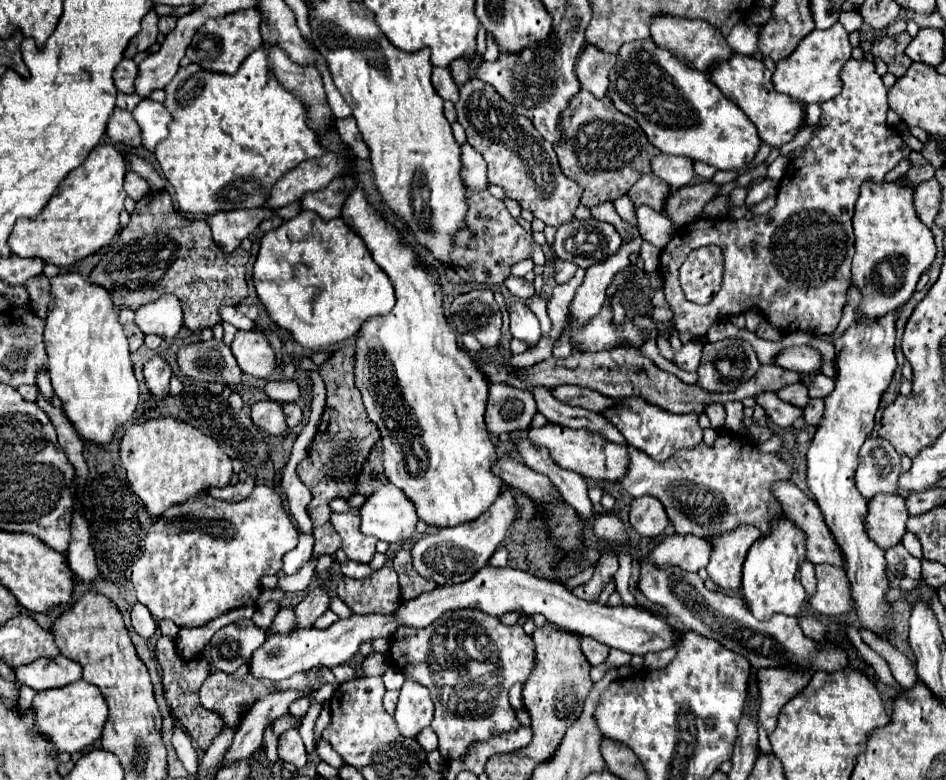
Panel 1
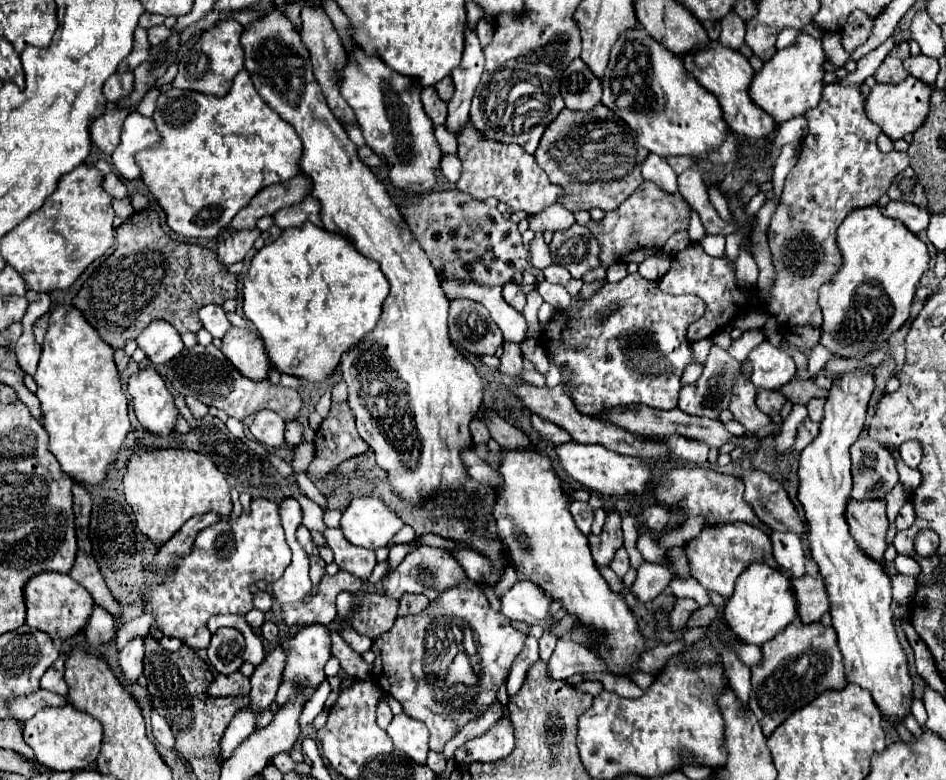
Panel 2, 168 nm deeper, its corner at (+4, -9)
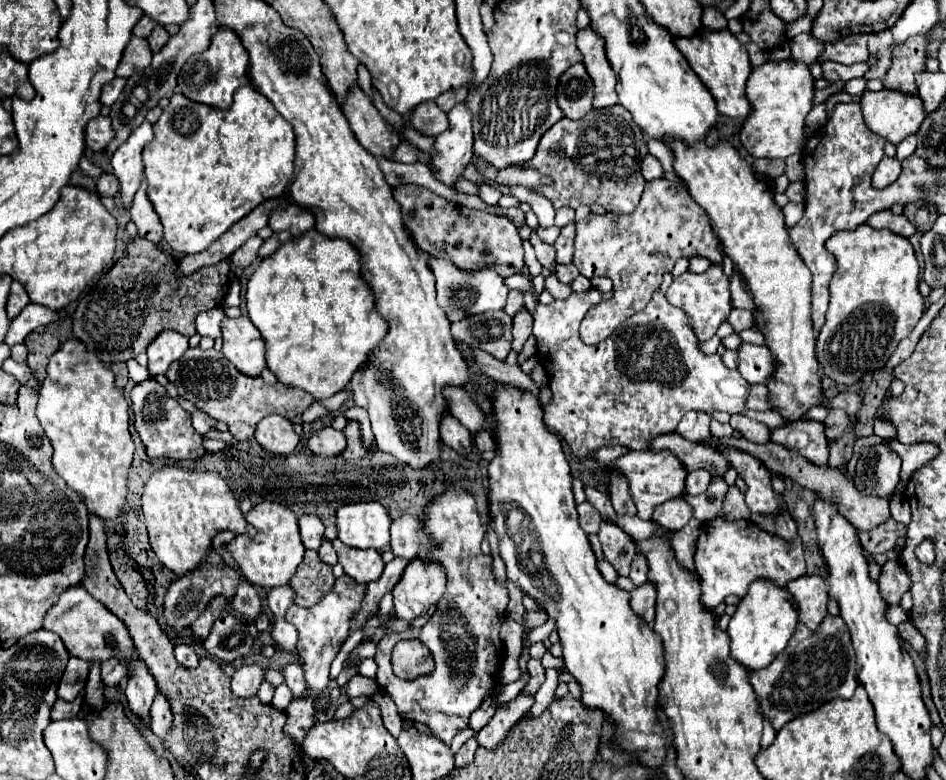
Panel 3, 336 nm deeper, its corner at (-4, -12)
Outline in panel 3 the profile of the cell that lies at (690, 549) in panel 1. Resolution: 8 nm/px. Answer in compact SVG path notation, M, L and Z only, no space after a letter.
M646 582L644 586L638 586L630 592L630 608L644 620L654 620L654 600L656 600L656 588L652 582Z

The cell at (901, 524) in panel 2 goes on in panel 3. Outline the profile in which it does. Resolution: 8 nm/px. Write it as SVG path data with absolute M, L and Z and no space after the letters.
M894 518L880 524L872 532L858 532L860 544L868 554L884 554L894 556L894 544L900 536L906 536L906 526L898 524Z

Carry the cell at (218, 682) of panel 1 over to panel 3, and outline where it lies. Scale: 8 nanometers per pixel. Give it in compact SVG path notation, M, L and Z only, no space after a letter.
M248 664L234 672L232 692L240 698L250 698L258 692L262 682L264 682L264 668L258 664Z

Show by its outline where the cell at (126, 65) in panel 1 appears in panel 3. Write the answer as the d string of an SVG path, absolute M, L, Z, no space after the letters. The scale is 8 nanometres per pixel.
M116 80L114 82L110 82L110 84L106 84L104 88L102 88L102 94L100 94L100 102L102 104L106 104L106 106L112 106L114 102L116 102L116 98L118 98L118 94L122 92L122 88L124 88L124 80L118 84Z

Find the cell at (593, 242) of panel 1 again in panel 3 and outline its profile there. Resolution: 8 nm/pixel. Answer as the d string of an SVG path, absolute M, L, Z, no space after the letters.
M568 224L562 228L562 234L554 242L556 248L556 262L558 264L570 264L574 254L574 224Z

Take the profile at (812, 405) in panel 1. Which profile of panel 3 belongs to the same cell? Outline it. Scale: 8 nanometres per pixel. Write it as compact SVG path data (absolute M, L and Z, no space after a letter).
M800 420L788 426L772 430L772 442L802 454L812 464L824 466L828 462L828 444L824 436L824 424L814 420Z

